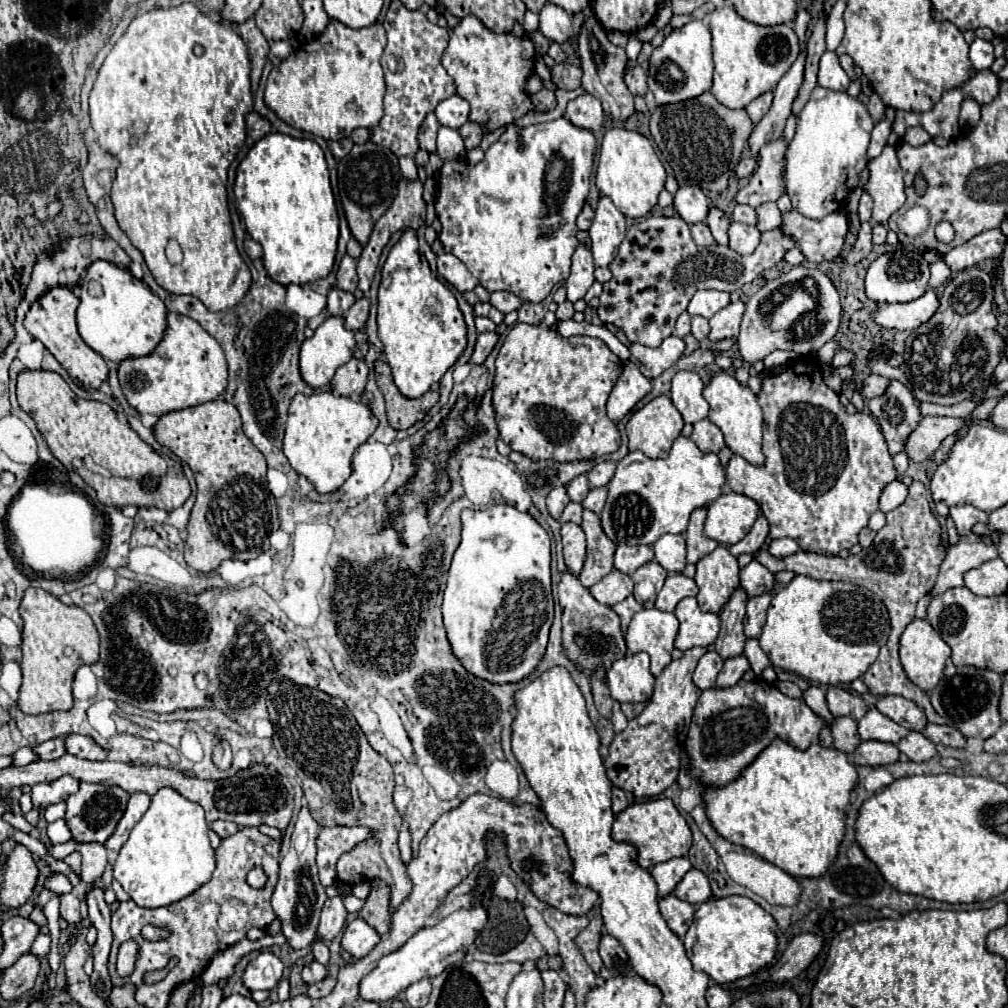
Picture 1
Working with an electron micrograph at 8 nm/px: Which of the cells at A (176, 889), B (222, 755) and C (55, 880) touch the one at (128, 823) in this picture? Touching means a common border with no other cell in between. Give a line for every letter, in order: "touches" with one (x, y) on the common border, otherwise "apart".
A: touches (136, 823)
B: apart
C: apart

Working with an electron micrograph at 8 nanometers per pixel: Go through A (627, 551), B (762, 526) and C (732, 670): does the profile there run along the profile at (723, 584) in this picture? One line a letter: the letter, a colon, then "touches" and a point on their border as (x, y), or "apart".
A: apart
B: touches (732, 554)
C: apart

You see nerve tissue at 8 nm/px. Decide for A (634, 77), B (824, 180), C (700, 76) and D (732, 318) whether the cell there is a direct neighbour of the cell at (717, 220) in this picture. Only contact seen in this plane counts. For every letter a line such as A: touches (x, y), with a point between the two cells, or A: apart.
A: apart
B: apart
C: apart
D: apart

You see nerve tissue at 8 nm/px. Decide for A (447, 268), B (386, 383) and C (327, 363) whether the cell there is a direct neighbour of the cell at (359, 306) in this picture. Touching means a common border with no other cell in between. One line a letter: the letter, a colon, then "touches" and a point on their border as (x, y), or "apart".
A: apart
B: apart
C: touches (345, 326)

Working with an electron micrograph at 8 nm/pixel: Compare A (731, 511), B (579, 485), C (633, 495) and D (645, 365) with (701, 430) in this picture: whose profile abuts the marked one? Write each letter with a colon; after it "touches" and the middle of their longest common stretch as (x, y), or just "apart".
A: apart
B: apart
C: touches (700, 448)
D: apart

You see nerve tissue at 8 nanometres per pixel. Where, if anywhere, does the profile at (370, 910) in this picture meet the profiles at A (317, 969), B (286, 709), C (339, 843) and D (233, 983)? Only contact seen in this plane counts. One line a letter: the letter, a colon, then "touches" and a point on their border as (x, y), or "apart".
A: apart
B: touches (389, 894)
C: apart
D: apart

